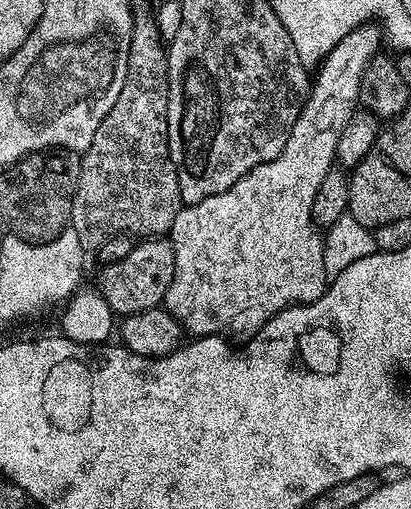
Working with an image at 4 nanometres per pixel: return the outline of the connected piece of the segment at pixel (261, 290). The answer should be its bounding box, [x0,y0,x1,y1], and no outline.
[163,22,382,338]

